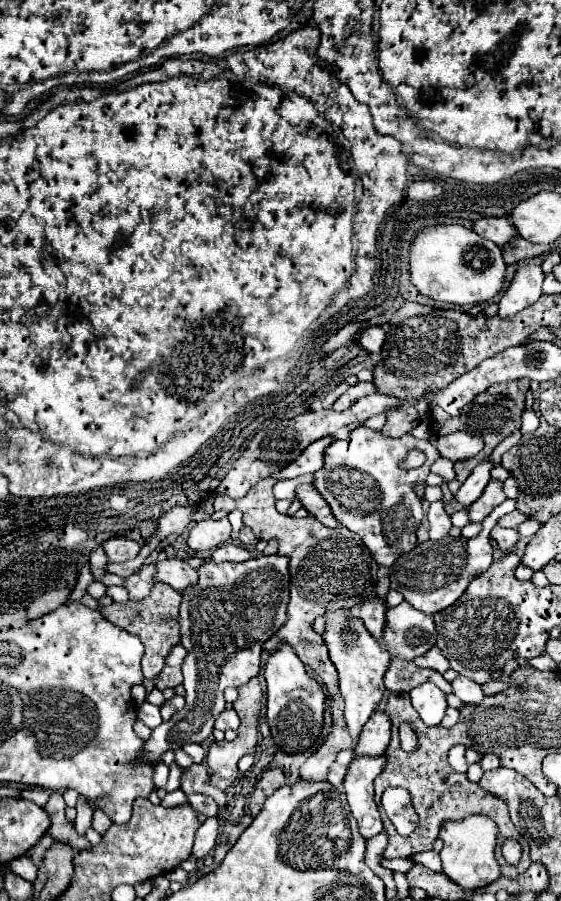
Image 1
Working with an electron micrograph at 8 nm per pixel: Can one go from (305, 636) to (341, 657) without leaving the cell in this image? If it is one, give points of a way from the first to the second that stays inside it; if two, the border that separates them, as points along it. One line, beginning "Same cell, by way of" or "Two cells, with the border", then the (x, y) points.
Two cells, with the border (321, 636), (321, 638), (324, 638), (325, 646), (328, 646), (329, 658), (337, 669), (340, 691), (345, 701), (345, 726), (348, 728), (350, 737)

